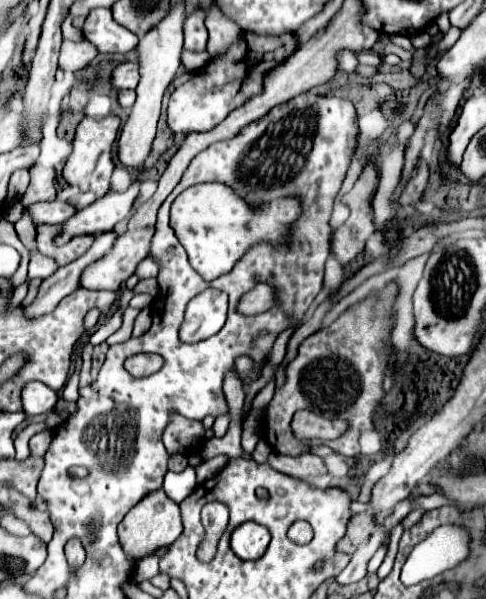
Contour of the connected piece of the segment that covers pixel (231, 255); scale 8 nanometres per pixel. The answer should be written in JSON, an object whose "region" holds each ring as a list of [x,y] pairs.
{"region":[[[203,183],[203,185],[193,185],[189,189],[185,189],[171,205],[171,227],[179,239],[179,243],[183,245],[183,249],[189,255],[189,263],[191,267],[207,281],[217,279],[219,275],[231,271],[231,267],[239,261],[239,257],[245,255],[245,251],[261,241],[261,239],[269,239],[271,243],[281,243],[283,235],[287,235],[291,223],[299,217],[299,199],[295,197],[285,197],[285,199],[277,199],[273,203],[263,205],[261,209],[253,209],[249,207],[239,195],[235,195],[231,191],[231,187],[221,185],[221,183]]]}

